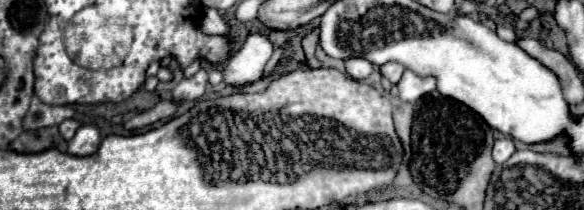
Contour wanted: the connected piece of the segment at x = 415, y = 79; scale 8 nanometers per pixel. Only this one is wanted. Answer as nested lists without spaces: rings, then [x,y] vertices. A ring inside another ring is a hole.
[[[405,70],[397,88],[399,88],[399,98],[403,102],[415,102],[423,94],[429,94],[435,90],[435,78],[425,78],[415,74],[413,70]]]

